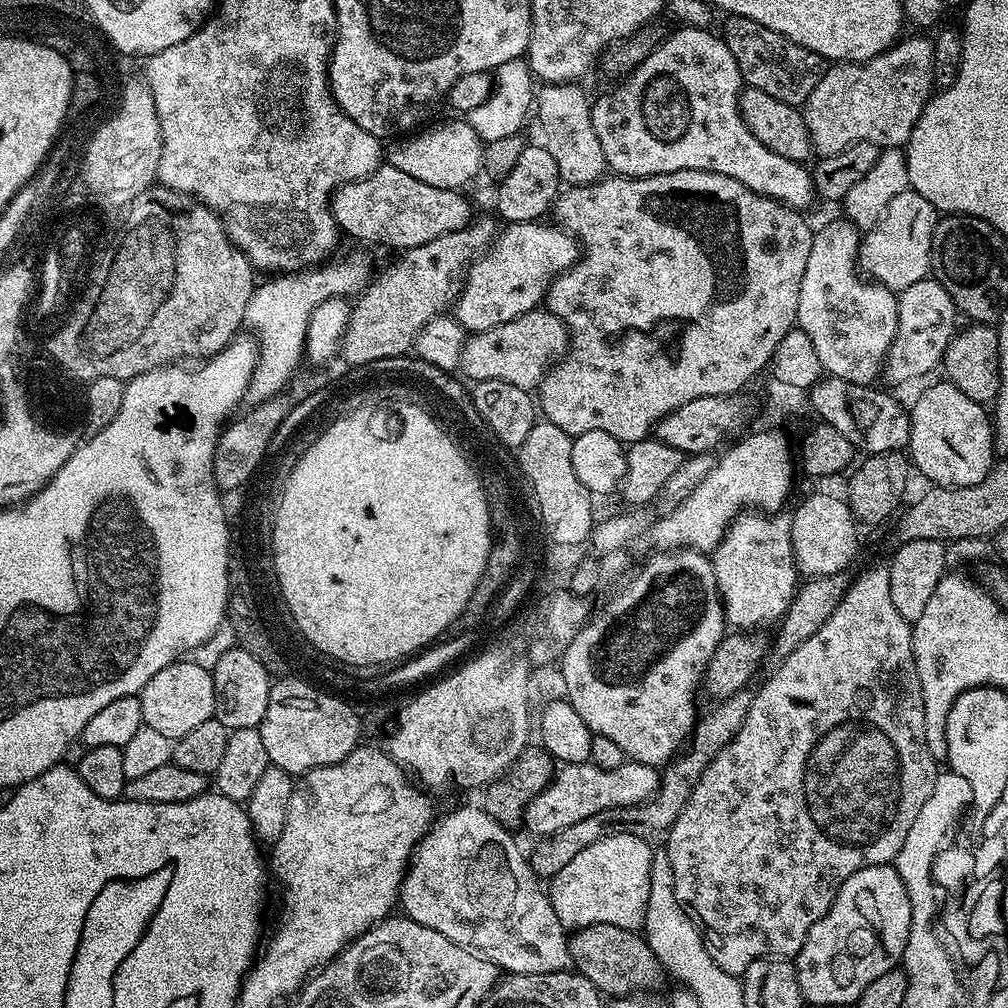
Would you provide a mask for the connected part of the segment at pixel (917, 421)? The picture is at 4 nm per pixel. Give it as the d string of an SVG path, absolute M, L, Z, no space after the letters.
M941 382L930 385L917 398L910 415L912 429L907 451L914 468L916 463L917 470L932 480L928 482L942 488L969 488L986 478L994 463L994 420L985 405L966 398L958 386Z

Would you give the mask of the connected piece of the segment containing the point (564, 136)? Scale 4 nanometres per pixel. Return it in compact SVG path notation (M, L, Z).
M579 83L544 84L534 100L534 116L540 119L544 131L542 143L558 162L558 174L565 185L577 188L592 184L605 175L608 163L602 154L602 142L594 134L590 96L580 89Z

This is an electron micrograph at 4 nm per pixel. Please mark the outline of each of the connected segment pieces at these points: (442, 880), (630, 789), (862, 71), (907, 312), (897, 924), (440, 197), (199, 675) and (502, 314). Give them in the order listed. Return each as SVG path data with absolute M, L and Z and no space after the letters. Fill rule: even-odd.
M479 805L462 806L448 813L441 821L440 819L435 821L432 827L429 828L427 834L416 845L416 851L413 852L413 858L400 888L399 903L401 909L409 919L438 931L456 945L461 945L463 948L469 948L472 951L478 952L505 973L520 976L522 974L544 974L565 971L572 965L567 929L558 918L558 914L555 914L553 904L550 903L547 896L547 891L543 888L542 884L541 886L538 884L540 882L532 869L529 857L525 852L523 854L512 835L514 834L509 829L498 823L496 819L490 818L488 812Z
M628 760L616 768L602 768L591 762L565 764L553 775L551 782L528 803L522 824L533 832L533 837L547 838L566 830L566 826L574 826L574 822L590 818L590 814L645 804L659 791L660 772L637 760Z
M916 34L909 40L901 39L880 56L865 60L863 64L836 62L825 71L802 105L806 130L812 139L813 149L820 156L833 156L846 150L854 142L874 142L882 150L903 149L914 126L920 123L922 110L934 92L932 82L932 40Z
M925 278L914 282L914 286L906 286L904 292L899 293L898 299L898 326L892 339L890 350L884 356L882 365L882 380L888 384L908 384L911 380L916 380L919 376L928 376L932 371L941 367L946 346L952 341L954 333L957 331L958 313L950 294L946 294L938 281Z
M892 864L866 866L850 874L828 913L810 926L802 950L794 957L798 986L802 986L805 1001L809 1005L855 1005L874 978L882 978L903 961L911 917L910 896Z
M381 166L375 172L360 180L353 180L333 194L330 201L332 213L336 219L336 227L345 237L353 236L356 240L365 240L368 244L385 244L395 250L407 250L414 246L422 246L426 242L434 242L442 234L450 234L454 230L462 230L474 219L472 204L464 197L463 191L454 188L439 188L426 182L418 182L418 178L410 178L410 174L402 174L402 170L391 166Z
M181 658L170 666L162 666L139 694L143 724L166 734L172 741L181 740L190 730L202 726L216 714L214 678L211 671L196 665L192 658Z
M548 222L508 224L487 251L472 261L454 304L456 321L469 333L502 326L502 322L541 307L553 280L580 259L582 249L576 239L555 223L544 223Z

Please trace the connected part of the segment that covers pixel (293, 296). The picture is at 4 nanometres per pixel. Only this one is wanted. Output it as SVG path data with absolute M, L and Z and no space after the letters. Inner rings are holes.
M352 252L345 260L332 263L295 274L276 274L265 279L268 280L265 284L263 281L253 288L244 315L244 324L256 331L254 336L258 341L256 369L252 371L252 380L248 383L249 401L268 400L285 391L288 379L295 374L300 360L305 359L304 343L310 326L310 316L314 314L314 310L318 310L318 306L322 306L322 302L335 296L355 298L373 279L372 264L360 252Z

